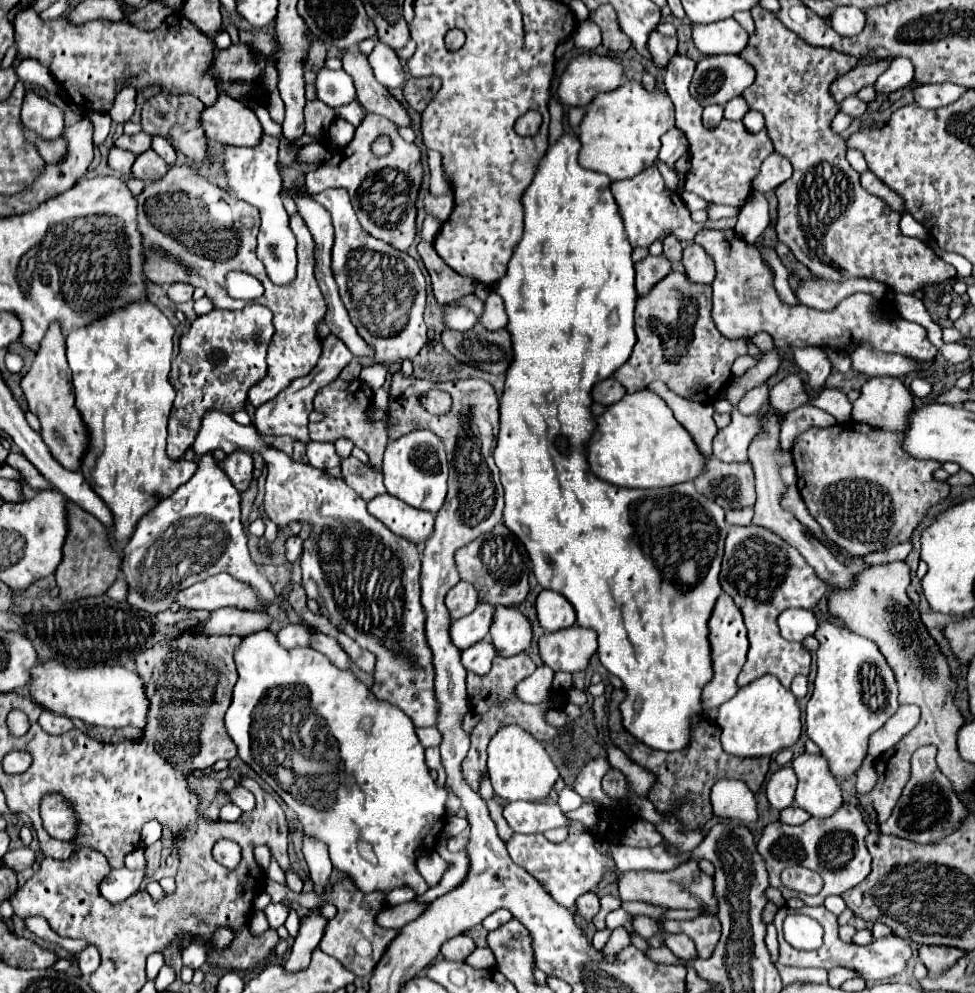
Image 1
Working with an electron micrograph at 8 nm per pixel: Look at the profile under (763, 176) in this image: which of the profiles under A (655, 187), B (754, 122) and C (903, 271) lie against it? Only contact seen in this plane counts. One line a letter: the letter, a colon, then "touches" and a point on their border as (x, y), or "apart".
A: apart
B: apart
C: touches (789, 163)

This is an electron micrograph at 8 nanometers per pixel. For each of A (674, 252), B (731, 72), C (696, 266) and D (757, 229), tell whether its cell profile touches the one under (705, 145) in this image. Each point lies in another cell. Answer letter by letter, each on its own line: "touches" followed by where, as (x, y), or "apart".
A: apart
B: touches (689, 90)
C: apart
D: touches (748, 199)

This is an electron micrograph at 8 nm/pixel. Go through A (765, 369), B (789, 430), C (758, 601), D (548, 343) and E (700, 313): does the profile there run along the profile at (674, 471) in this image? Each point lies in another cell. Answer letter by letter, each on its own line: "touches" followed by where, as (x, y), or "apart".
A: apart
B: apart
C: apart
D: touches (618, 485)
E: touches (635, 391)

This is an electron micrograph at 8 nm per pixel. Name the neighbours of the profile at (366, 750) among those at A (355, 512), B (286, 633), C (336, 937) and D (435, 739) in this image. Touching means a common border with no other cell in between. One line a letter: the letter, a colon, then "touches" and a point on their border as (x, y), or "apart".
A: touches (394, 705)
B: touches (286, 647)
C: touches (361, 890)
D: touches (418, 738)

